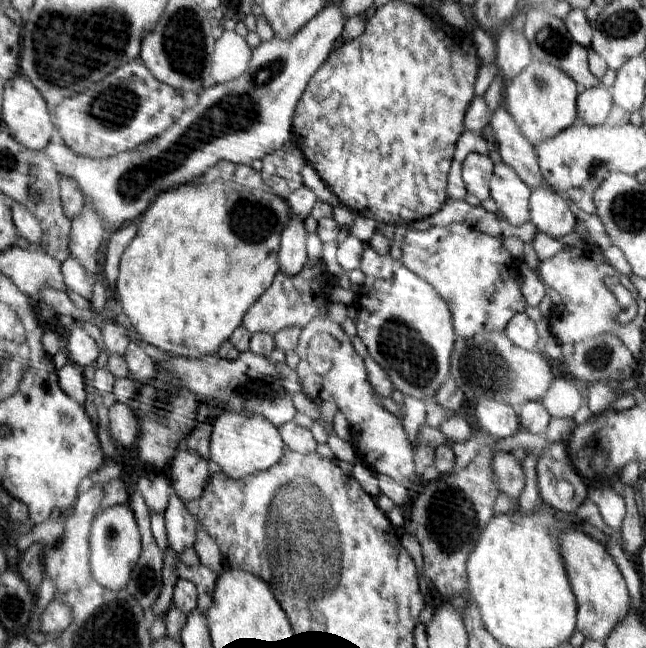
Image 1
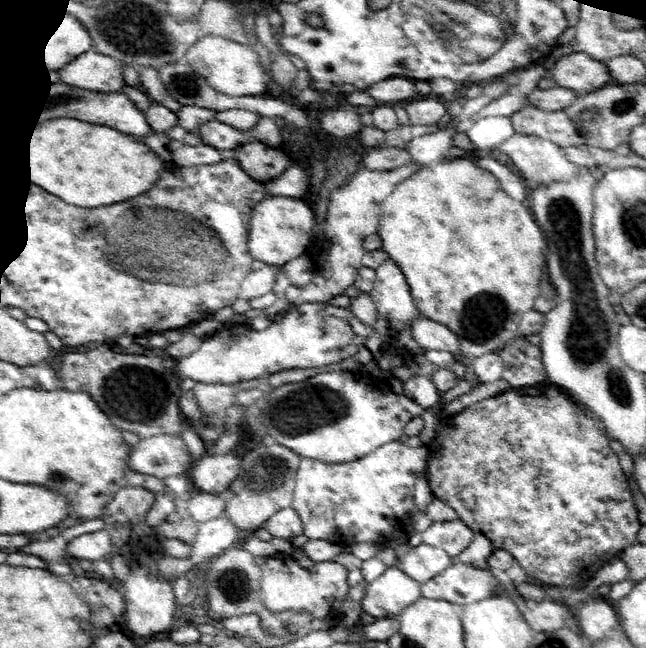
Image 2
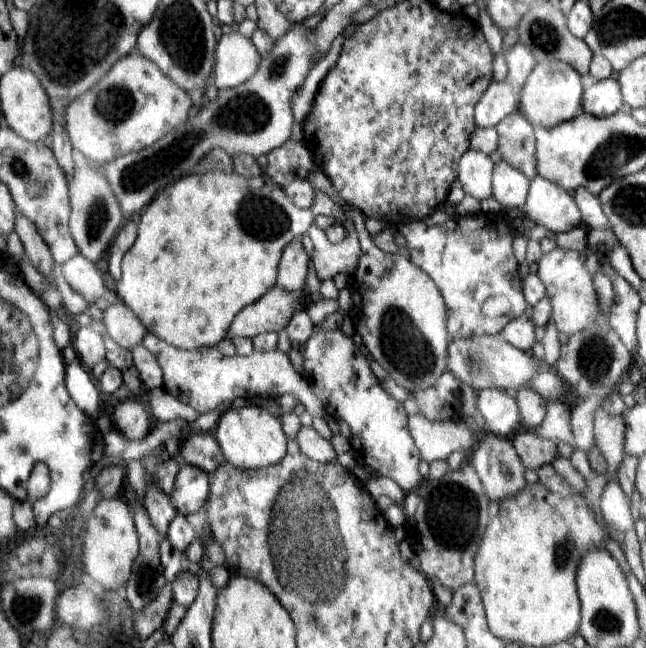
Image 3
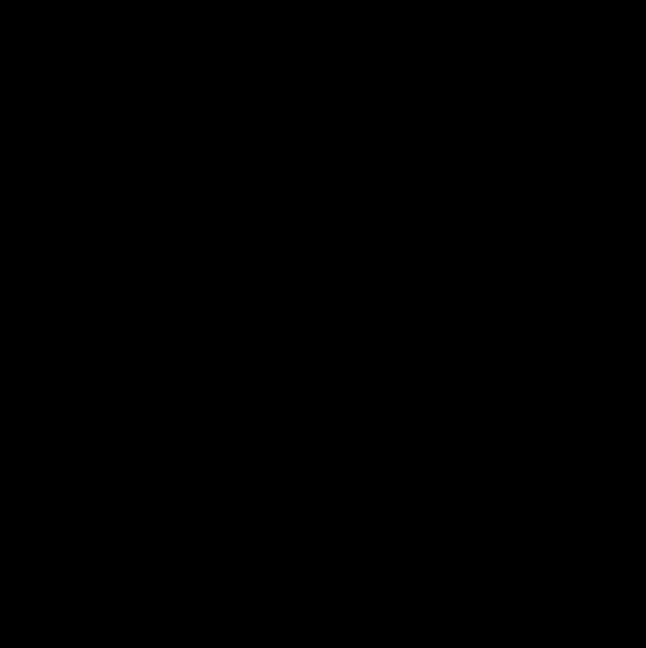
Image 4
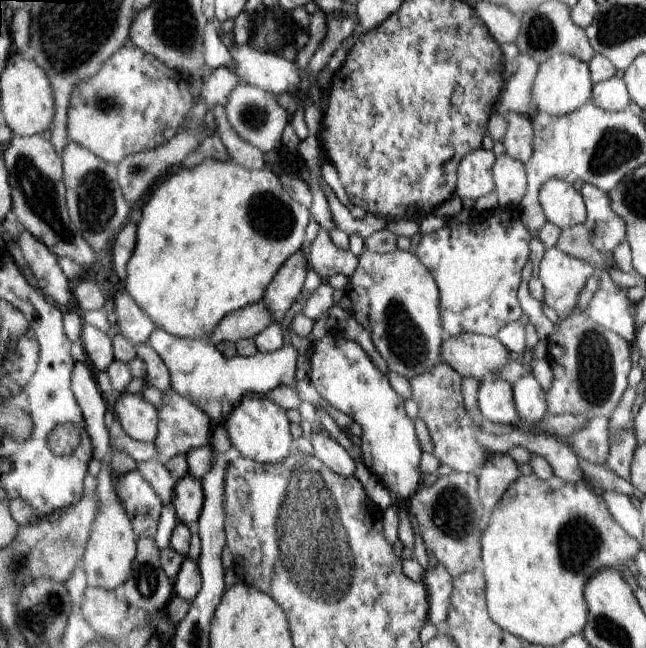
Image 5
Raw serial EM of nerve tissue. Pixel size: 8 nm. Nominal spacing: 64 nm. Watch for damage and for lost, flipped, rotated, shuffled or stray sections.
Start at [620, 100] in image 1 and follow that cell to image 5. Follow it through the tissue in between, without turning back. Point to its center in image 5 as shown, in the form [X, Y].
[645, 77]

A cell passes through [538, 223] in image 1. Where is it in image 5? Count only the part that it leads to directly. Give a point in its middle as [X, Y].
[564, 206]

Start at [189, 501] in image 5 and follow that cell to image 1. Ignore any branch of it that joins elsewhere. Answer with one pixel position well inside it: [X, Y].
[189, 472]

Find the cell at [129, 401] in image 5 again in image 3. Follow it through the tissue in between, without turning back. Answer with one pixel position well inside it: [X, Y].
[132, 419]

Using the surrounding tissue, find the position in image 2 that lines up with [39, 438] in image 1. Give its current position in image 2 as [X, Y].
[355, 35]

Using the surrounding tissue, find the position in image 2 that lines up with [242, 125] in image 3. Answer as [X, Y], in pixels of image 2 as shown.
[577, 336]

